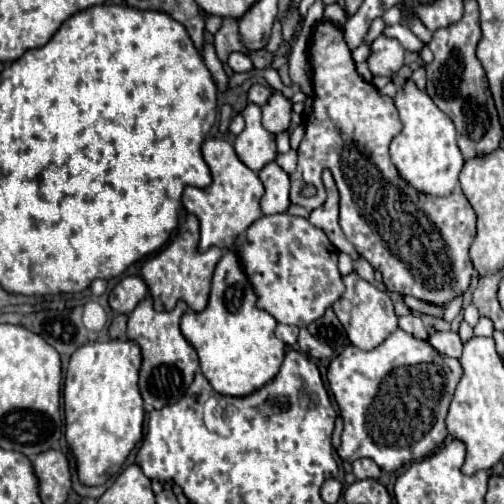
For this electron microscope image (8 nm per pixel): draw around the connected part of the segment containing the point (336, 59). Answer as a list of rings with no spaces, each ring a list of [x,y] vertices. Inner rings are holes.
[[[328,20],[316,22],[310,36],[308,58],[312,64],[314,106],[308,116],[306,134],[298,148],[298,168],[290,174],[290,202],[304,206],[308,212],[312,212],[316,206],[322,206],[326,200],[326,192],[320,174],[324,168],[328,168],[340,190],[340,226],[348,242],[354,244],[356,252],[382,274],[388,292],[396,292],[400,296],[410,294],[434,304],[448,304],[456,294],[466,292],[470,276],[474,272],[472,260],[468,256],[470,244],[476,236],[476,214],[472,204],[468,202],[460,186],[450,196],[438,198],[418,192],[398,174],[388,154],[390,140],[400,132],[398,110],[390,96],[380,94],[374,84],[366,82],[356,72],[350,48],[344,40],[344,32],[340,26]],[[304,186],[314,186],[316,194],[302,196]]]

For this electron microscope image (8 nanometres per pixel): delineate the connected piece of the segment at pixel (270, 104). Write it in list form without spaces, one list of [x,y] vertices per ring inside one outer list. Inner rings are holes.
[[[272,92],[268,102],[262,106],[262,124],[268,132],[278,134],[290,128],[290,114],[292,114],[290,100],[284,98],[280,92]]]

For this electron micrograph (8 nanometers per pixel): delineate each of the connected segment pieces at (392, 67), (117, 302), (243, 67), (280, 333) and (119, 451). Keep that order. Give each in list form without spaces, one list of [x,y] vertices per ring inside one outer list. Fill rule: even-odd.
[[[380,34],[370,46],[372,54],[368,58],[368,66],[374,76],[392,76],[404,66],[404,48],[396,38],[388,38]]]
[[[126,276],[110,292],[110,306],[114,312],[130,314],[146,294],[148,286],[140,276]]]
[[[232,52],[230,58],[228,58],[228,66],[234,70],[234,72],[246,72],[246,70],[252,70],[252,60],[242,54],[242,52]]]
[[[278,324],[276,326],[276,336],[288,346],[296,346],[296,342],[298,342],[298,328],[296,326],[288,326],[288,324]]]
[[[128,338],[88,342],[80,346],[68,364],[64,382],[66,440],[76,456],[78,476],[86,486],[100,486],[118,474],[130,450],[142,440],[144,406],[138,390],[140,346]]]

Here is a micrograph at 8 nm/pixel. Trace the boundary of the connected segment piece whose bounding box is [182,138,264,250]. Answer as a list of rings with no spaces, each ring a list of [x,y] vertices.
[[[222,138],[204,140],[202,156],[210,168],[212,184],[208,188],[186,186],[182,202],[184,208],[196,214],[200,222],[200,250],[208,250],[210,246],[228,250],[248,230],[248,226],[262,216],[260,196],[264,194],[264,186],[260,184],[258,174],[252,172],[244,162],[240,162],[228,140]]]

